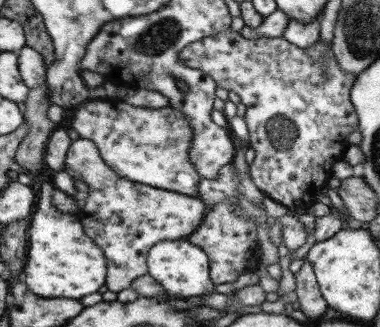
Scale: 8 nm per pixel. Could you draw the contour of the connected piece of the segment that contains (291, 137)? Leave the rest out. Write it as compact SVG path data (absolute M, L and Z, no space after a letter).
M228 29L180 49L179 62L187 68L207 73L215 80L217 88L234 91L246 105L244 121L249 133L248 146L255 150L250 175L265 197L289 209L314 203L332 177L333 164L343 159L349 135L358 127L358 112L350 101L356 76L339 69L332 46L319 38L311 47L303 49L282 36L247 39L240 32Z

